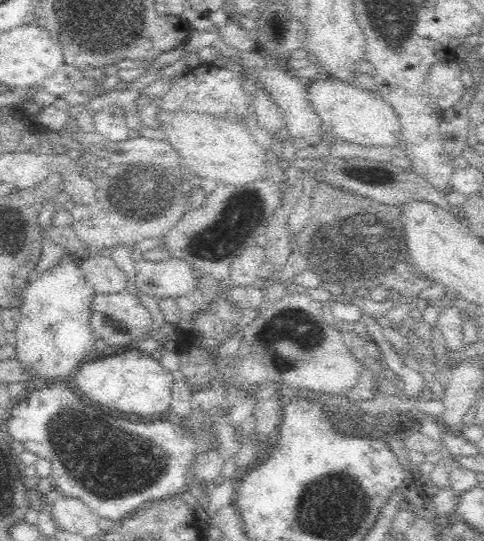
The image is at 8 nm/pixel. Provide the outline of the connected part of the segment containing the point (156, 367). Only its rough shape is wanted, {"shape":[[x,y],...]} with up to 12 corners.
{"shape":[[137,350],[87,362],[71,381],[109,410],[166,414],[171,372]]}

